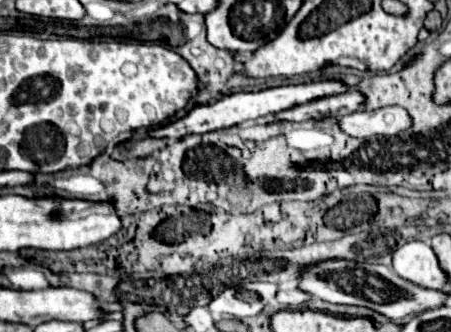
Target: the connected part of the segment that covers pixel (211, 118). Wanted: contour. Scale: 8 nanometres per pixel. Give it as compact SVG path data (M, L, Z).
M321 79L321 81L309 81L309 83L301 83L301 85L285 85L285 87L271 87L271 89L263 89L257 93L231 93L221 97L217 103L211 105L197 105L189 111L187 117L177 119L165 127L153 129L151 135L153 137L185 137L189 133L209 133L209 131L217 131L217 129L227 129L233 125L241 125L245 121L255 121L267 115L275 115L279 111L291 109L295 105L303 105L309 103L313 99L321 99L321 97L329 97L329 95L339 95L345 93L349 87L343 81L337 79Z

